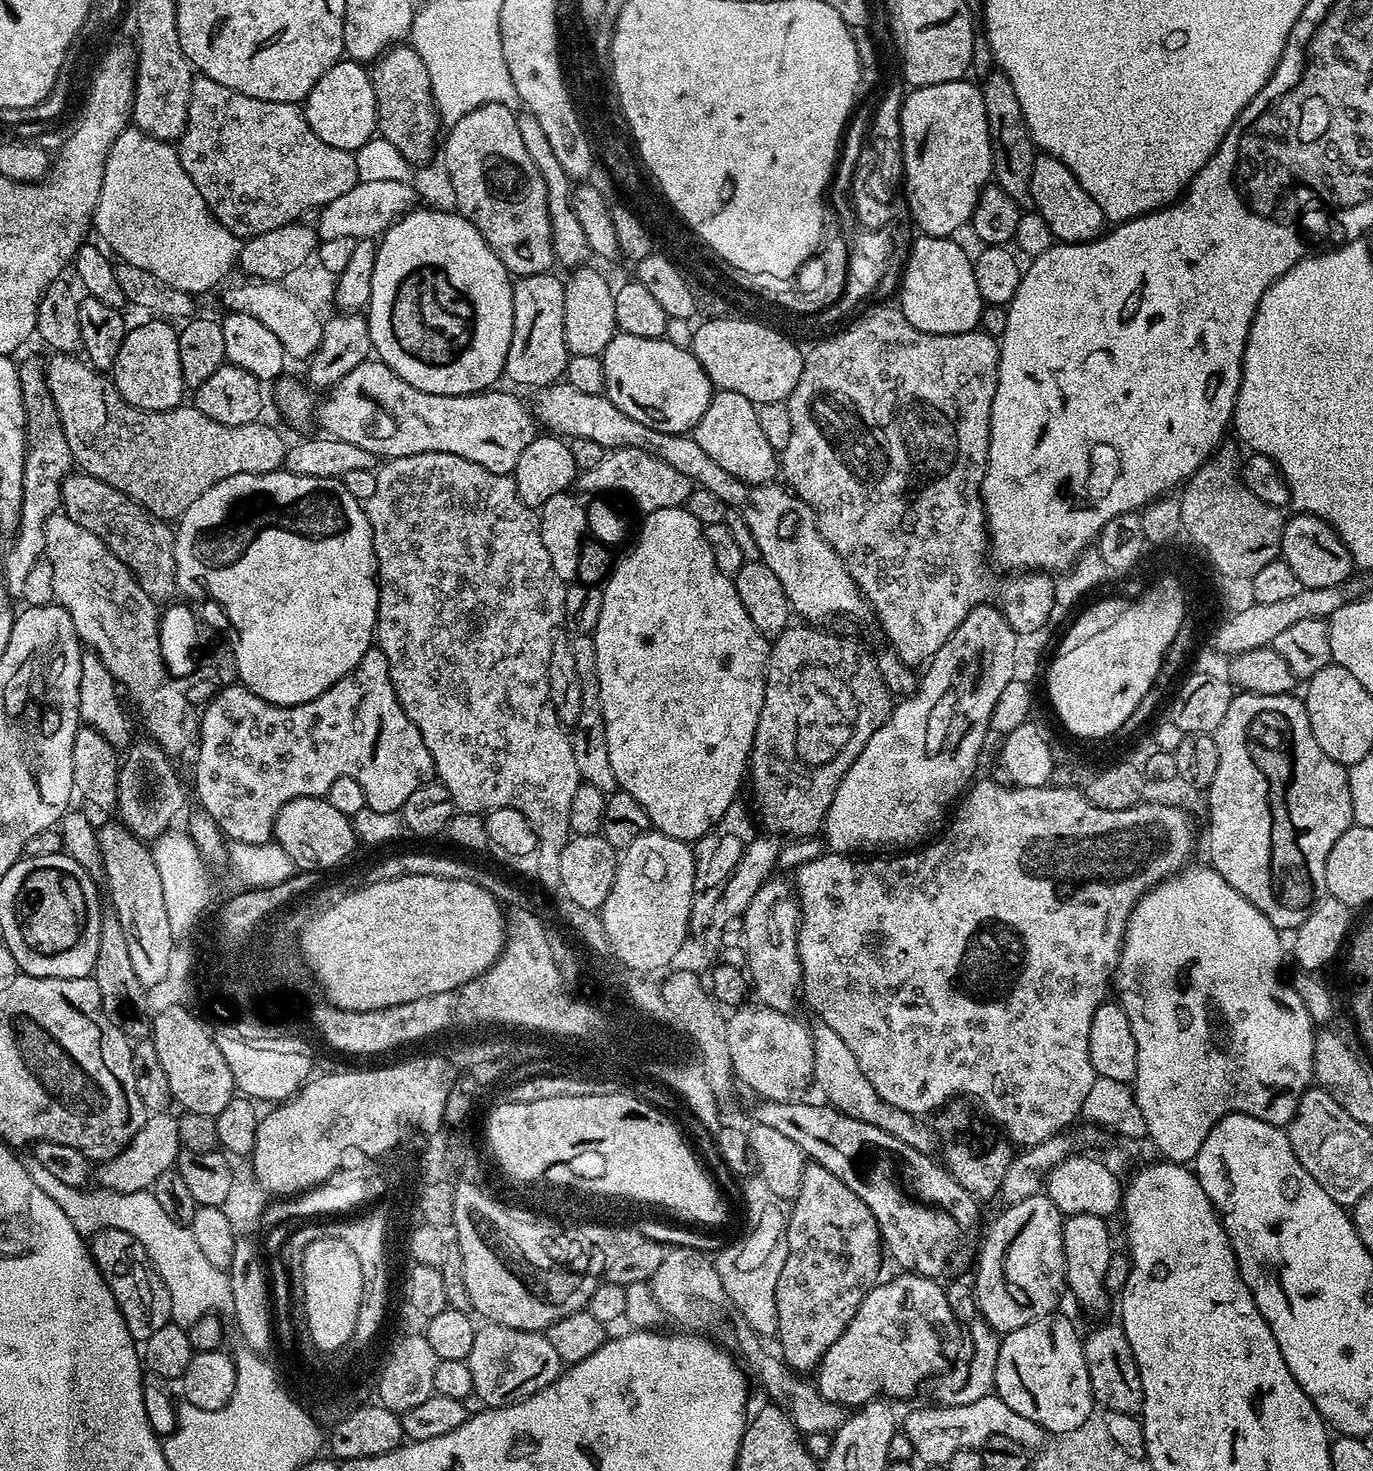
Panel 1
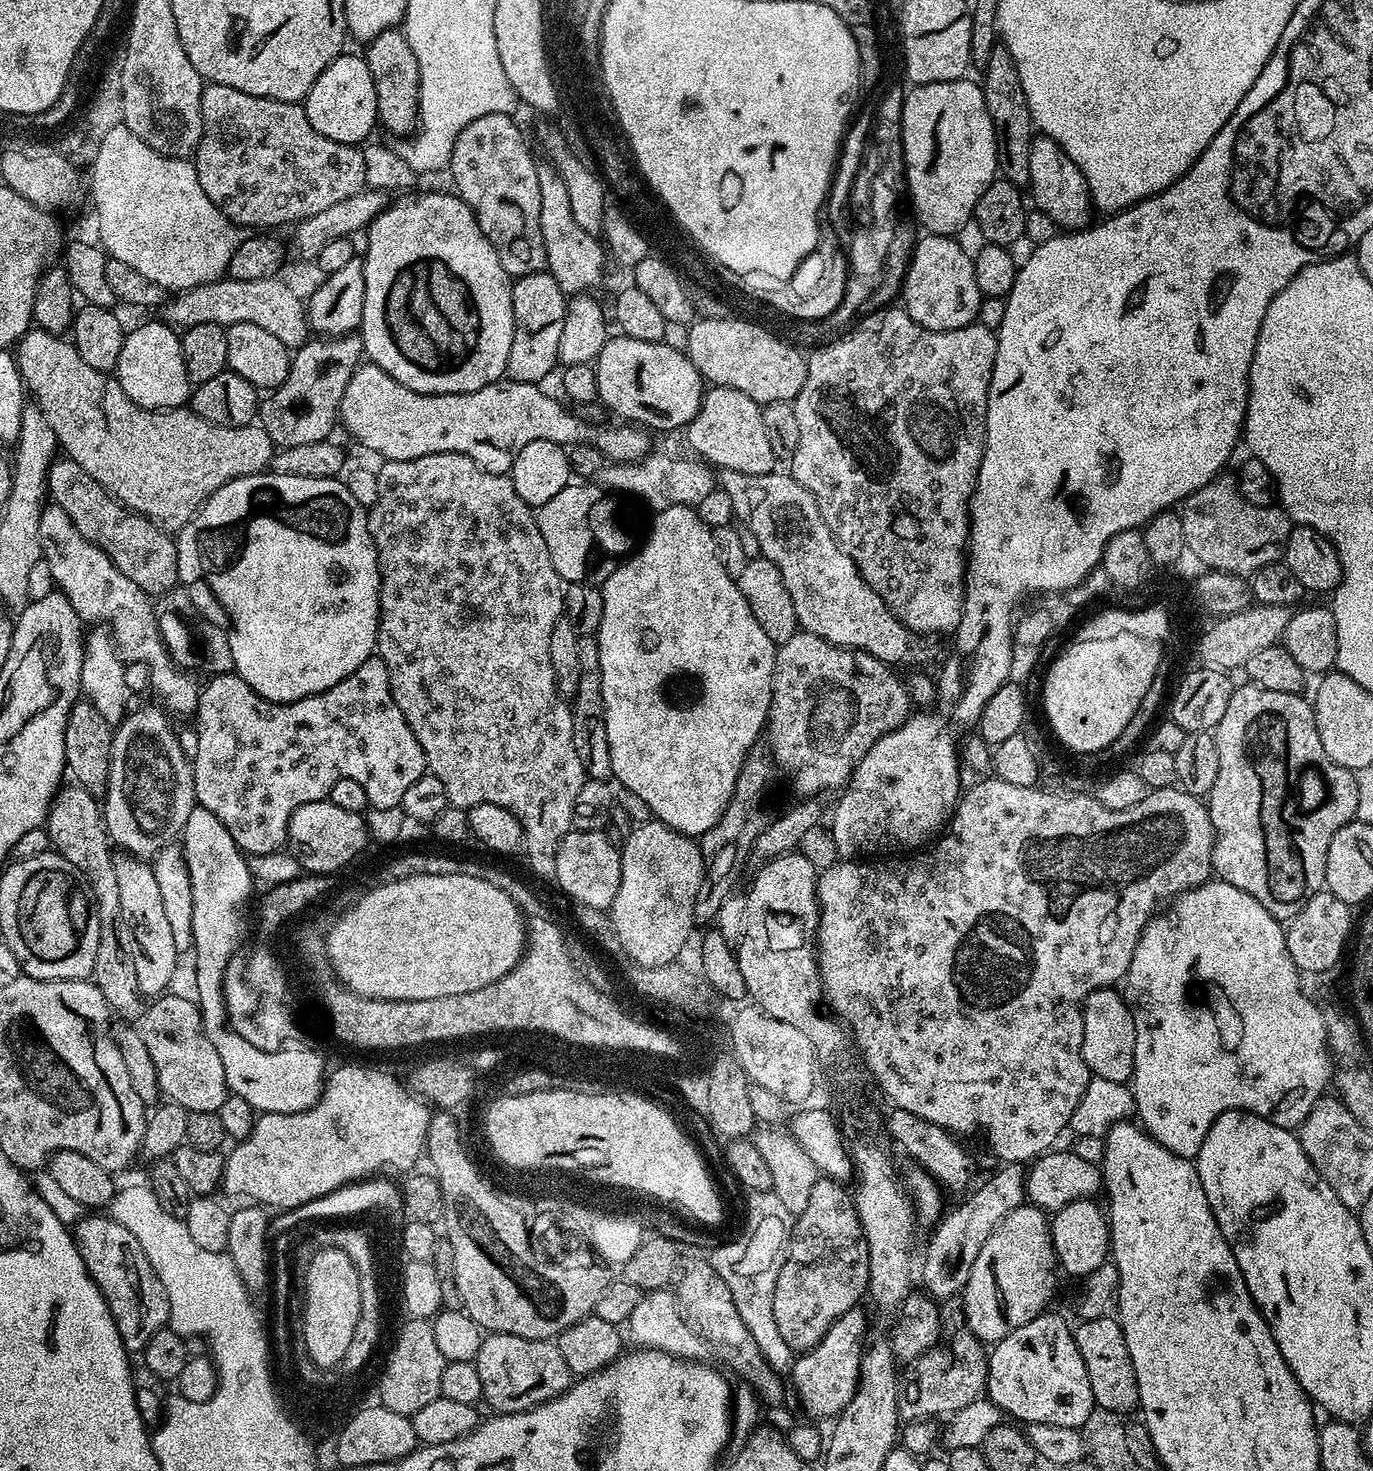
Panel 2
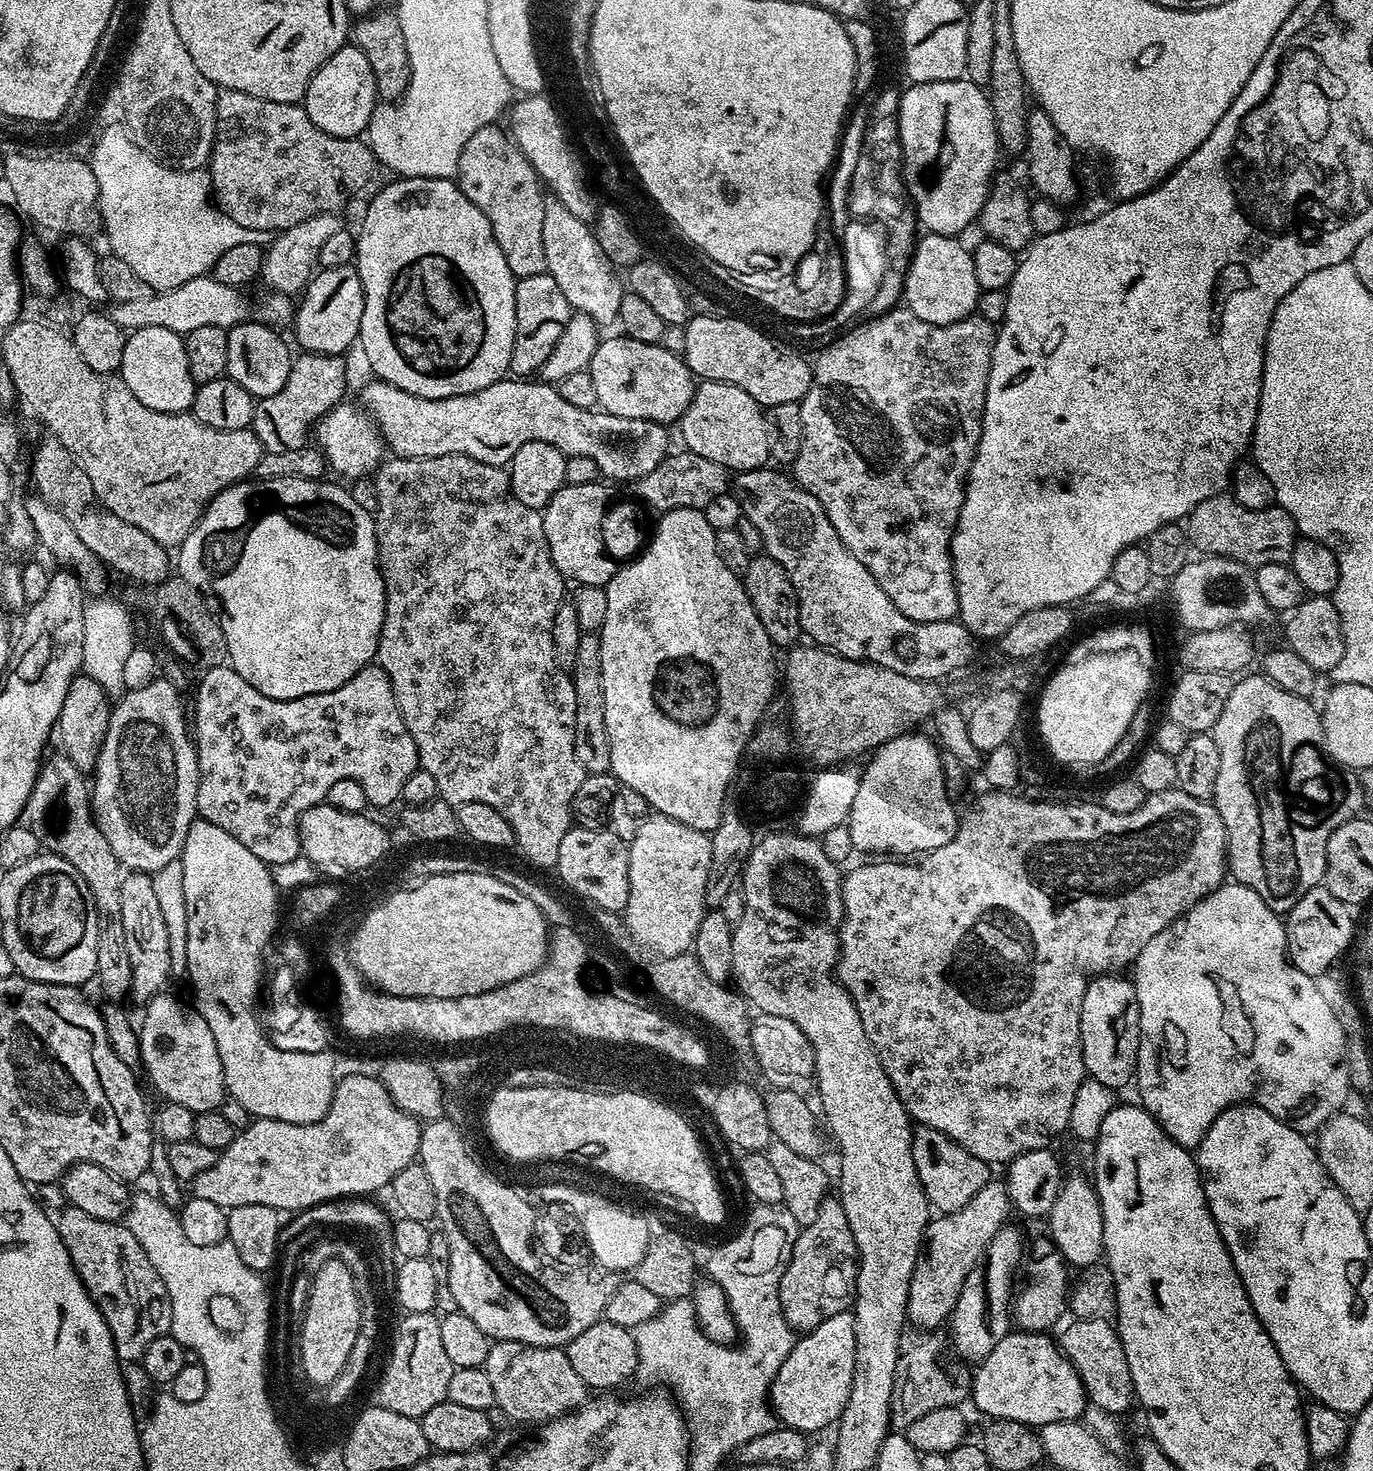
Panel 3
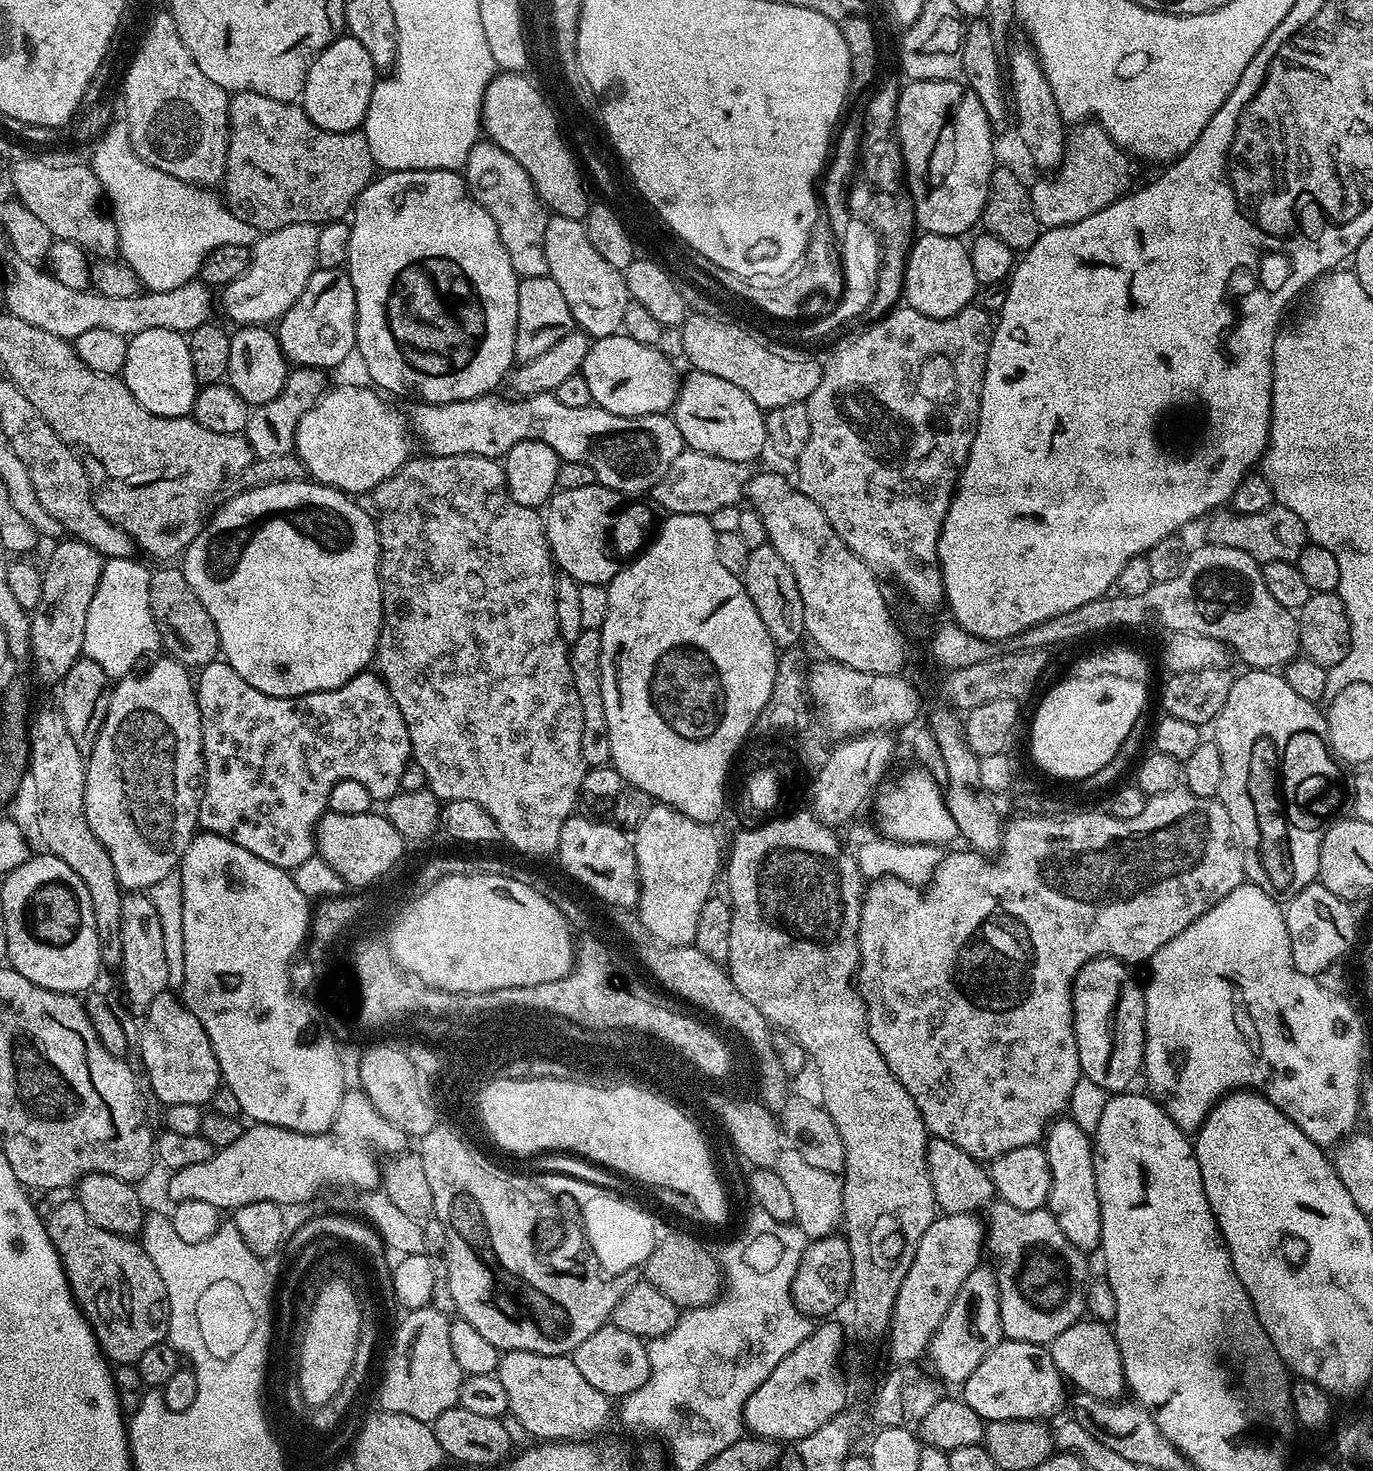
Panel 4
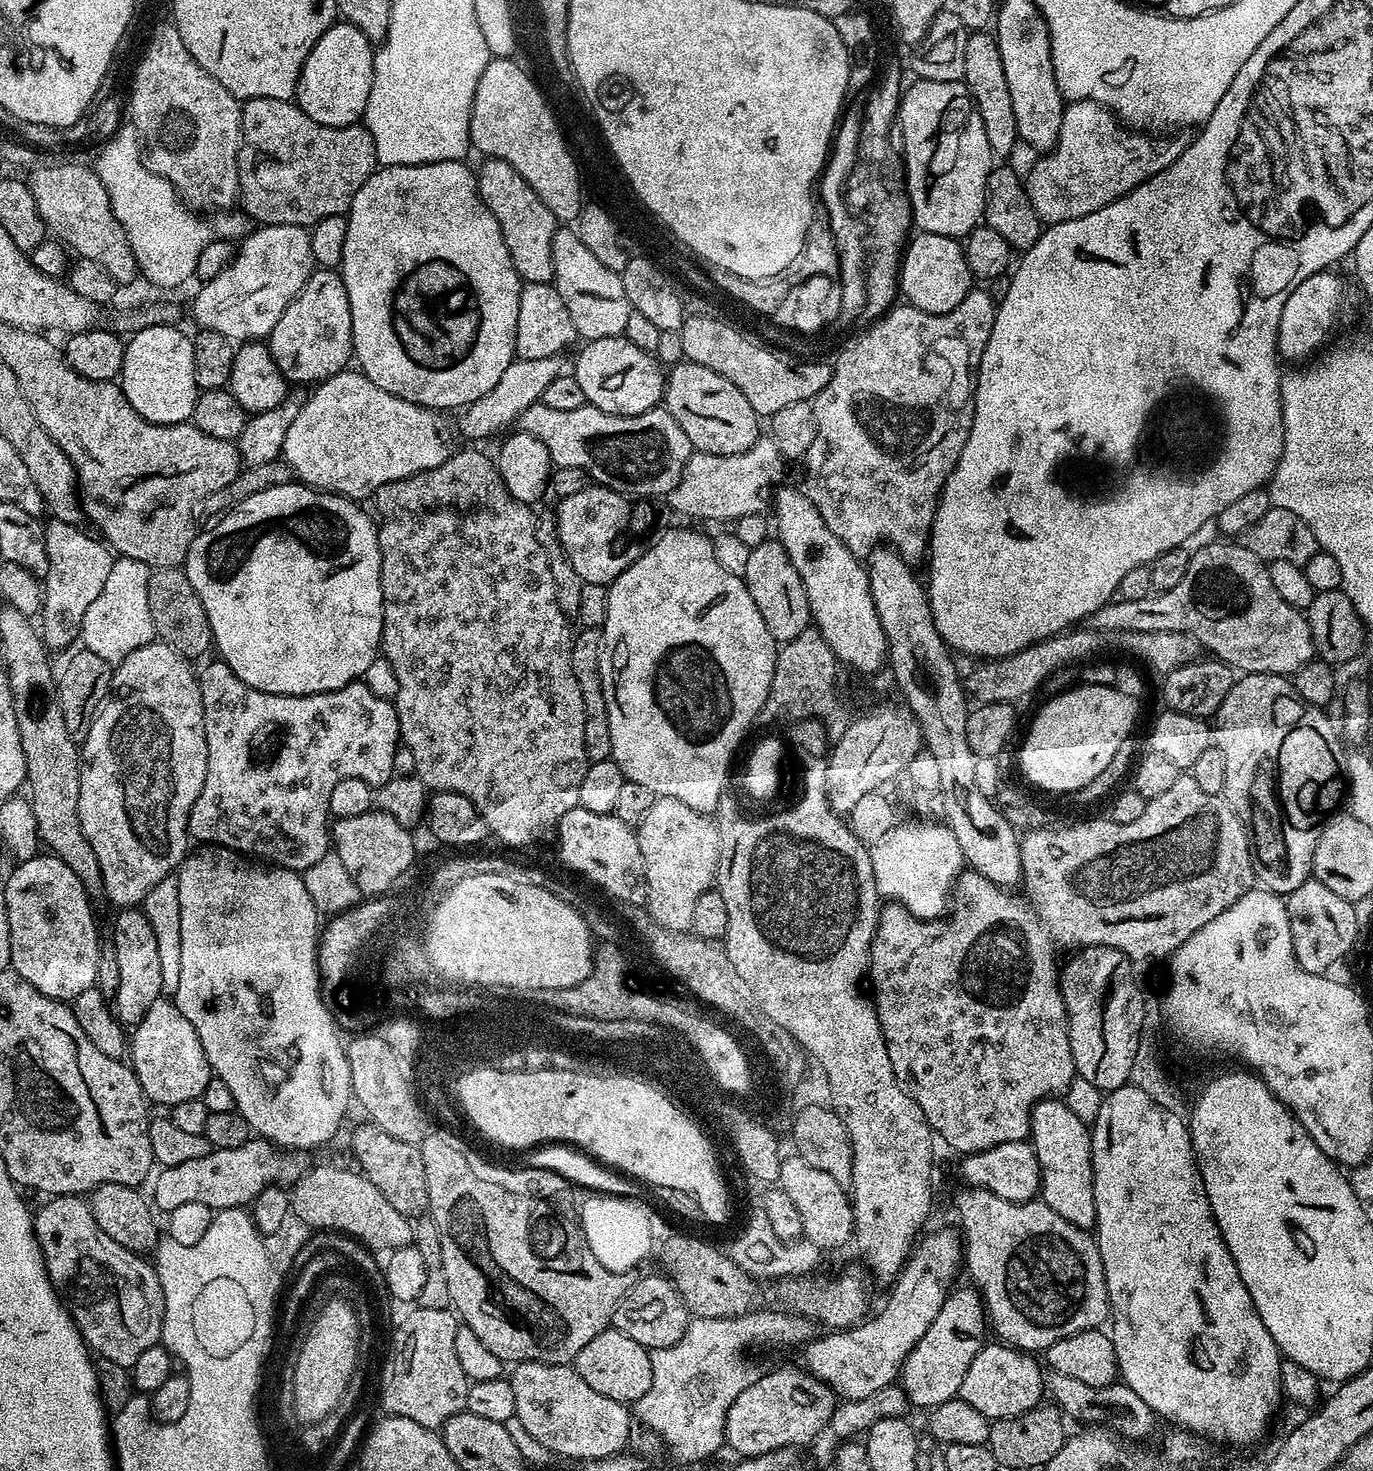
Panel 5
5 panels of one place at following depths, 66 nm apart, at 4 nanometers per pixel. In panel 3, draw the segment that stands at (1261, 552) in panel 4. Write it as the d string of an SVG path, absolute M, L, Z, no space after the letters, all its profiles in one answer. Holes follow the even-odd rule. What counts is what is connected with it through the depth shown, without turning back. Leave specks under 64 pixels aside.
M1221 494L1206 498L1206 502L1198 502L1194 510L1186 518L1186 531L1193 549L1197 553L1209 556L1225 556L1234 562L1242 562L1247 568L1255 570L1258 566L1266 566L1266 562L1289 563L1292 558L1292 551L1298 539L1296 523L1278 506L1266 510L1246 510L1246 506L1238 503L1235 496Z

